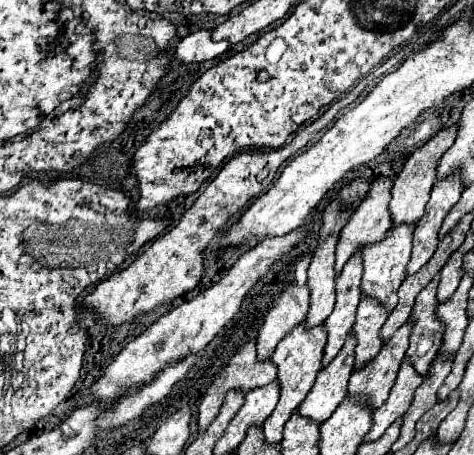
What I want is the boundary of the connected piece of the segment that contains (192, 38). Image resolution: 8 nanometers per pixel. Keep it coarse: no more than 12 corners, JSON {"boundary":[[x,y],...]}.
{"boundary":[[200,29],[176,45],[184,63],[220,57],[228,41],[212,41],[212,31]]}

